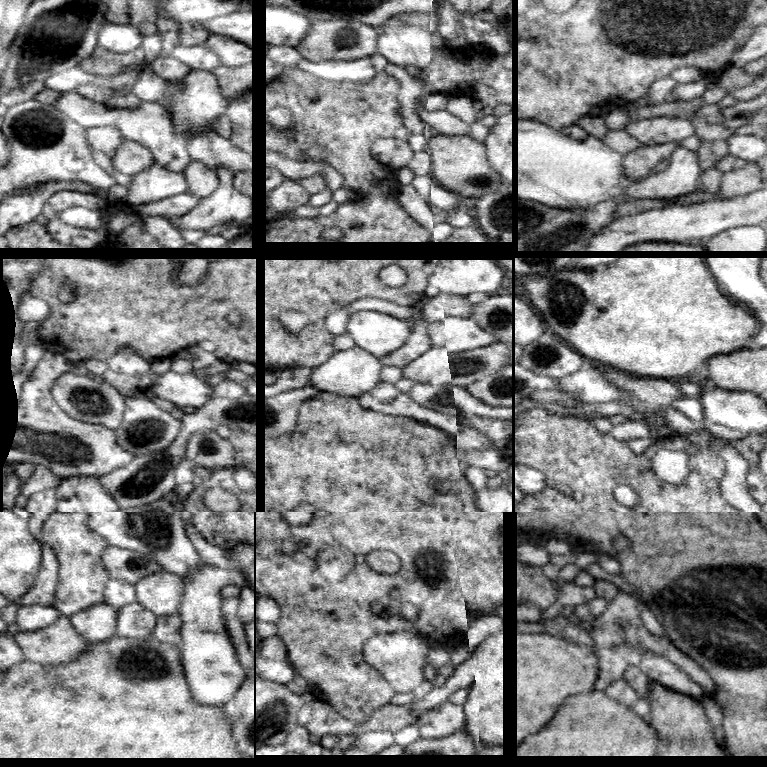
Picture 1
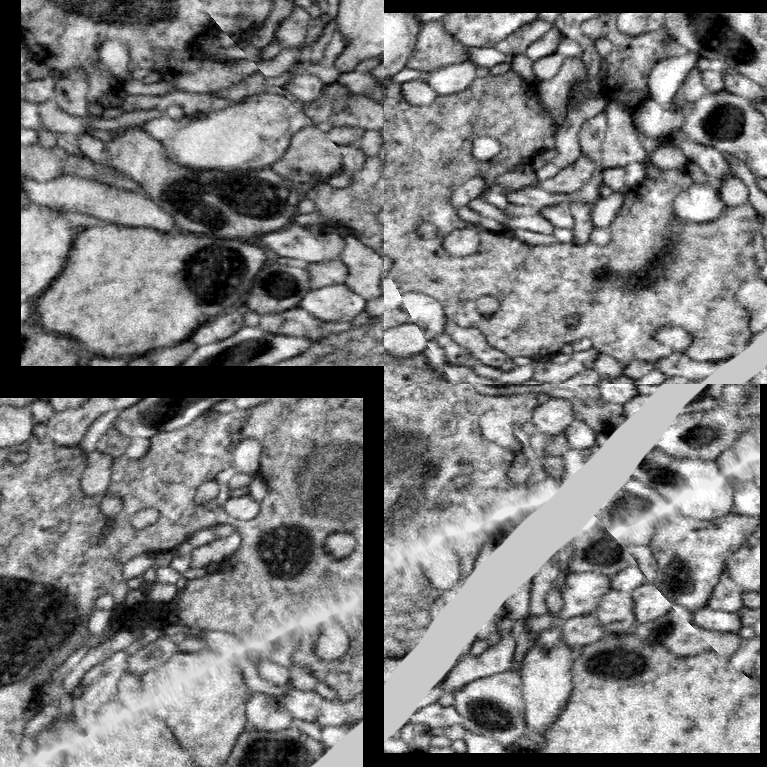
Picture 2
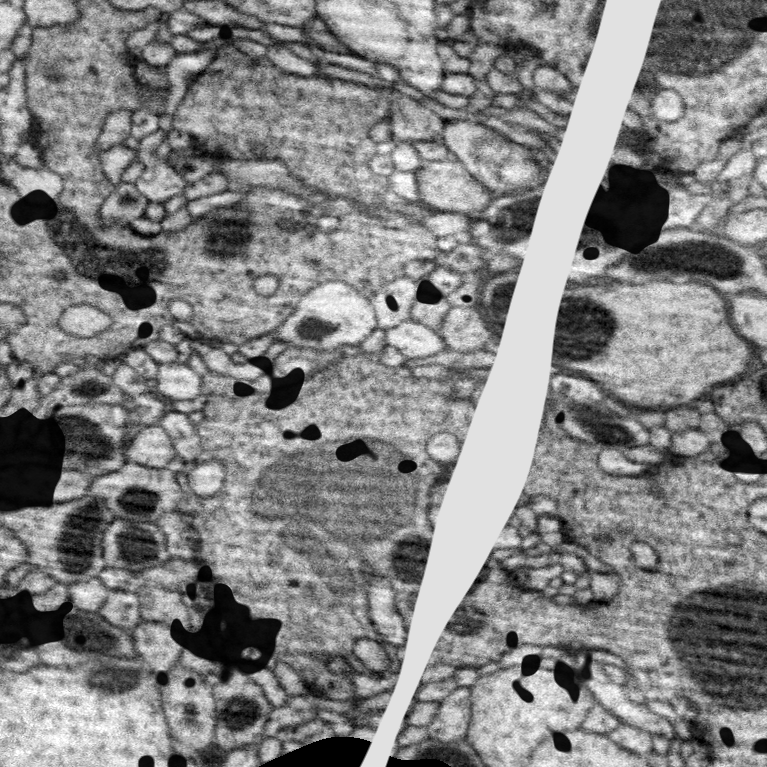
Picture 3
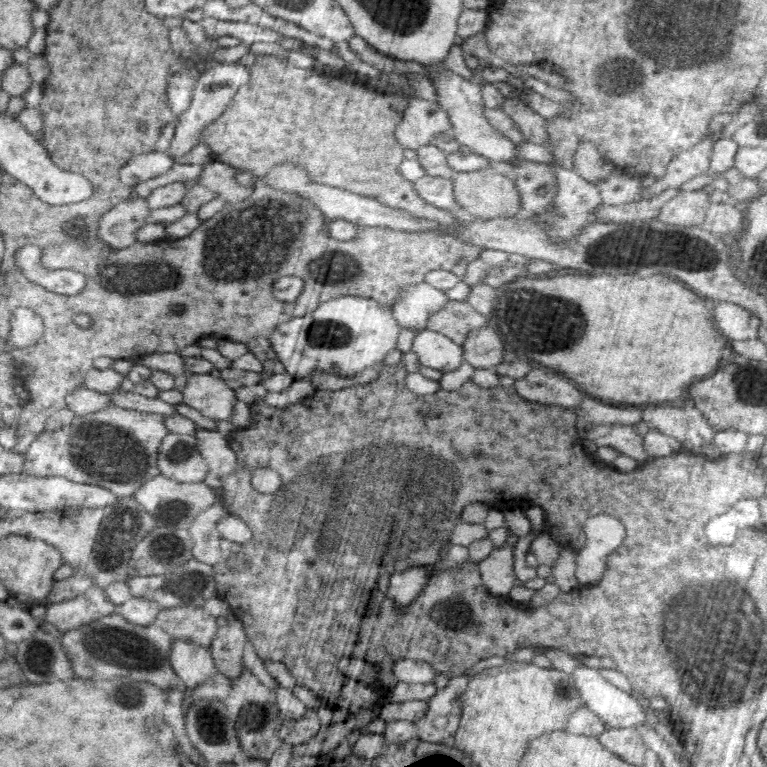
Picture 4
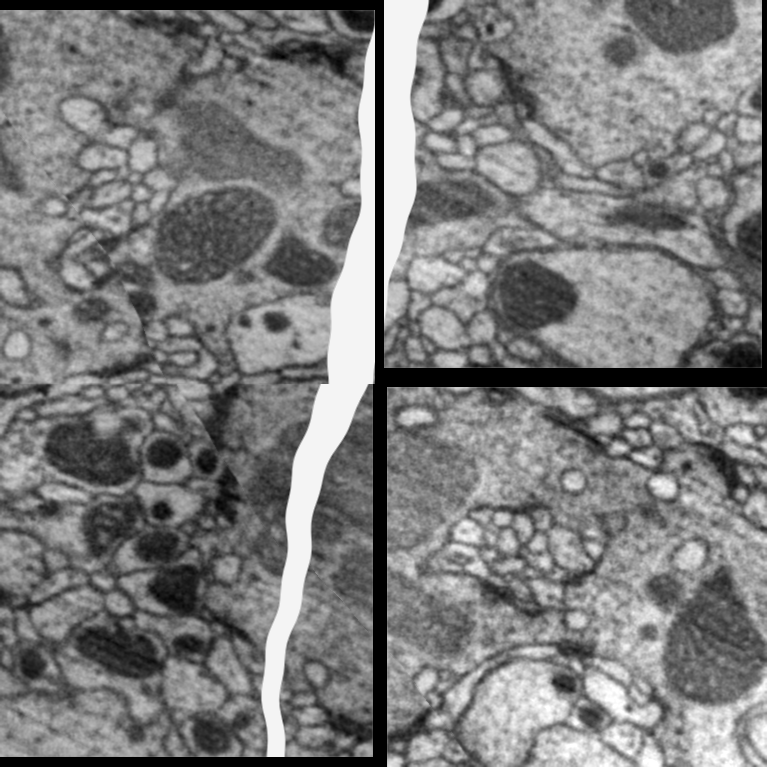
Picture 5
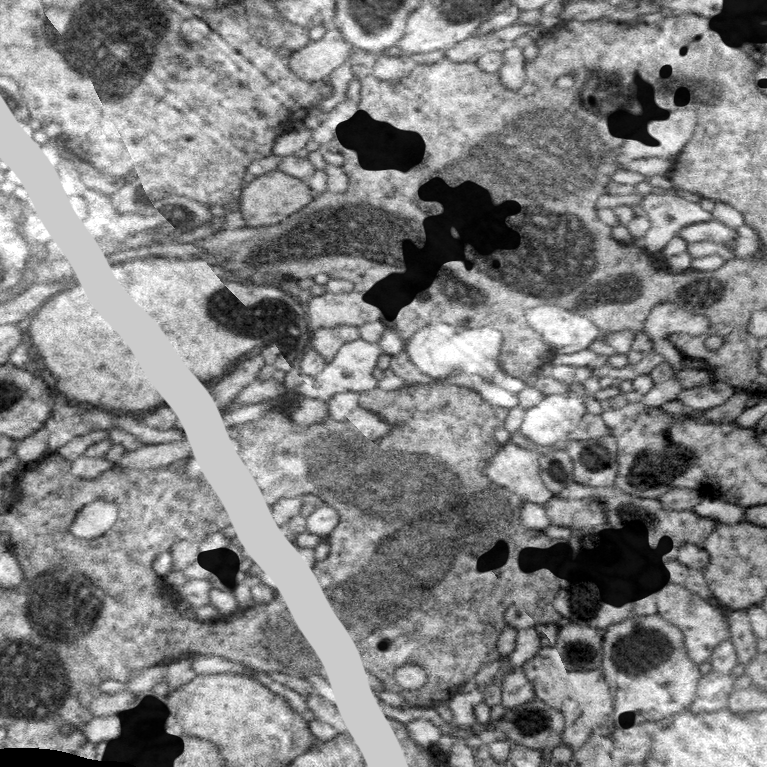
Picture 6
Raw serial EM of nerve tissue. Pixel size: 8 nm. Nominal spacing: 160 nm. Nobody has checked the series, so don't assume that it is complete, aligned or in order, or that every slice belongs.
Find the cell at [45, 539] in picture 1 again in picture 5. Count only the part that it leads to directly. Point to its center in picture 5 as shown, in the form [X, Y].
[90, 534]

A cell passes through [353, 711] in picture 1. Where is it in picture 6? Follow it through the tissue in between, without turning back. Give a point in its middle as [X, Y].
[366, 601]

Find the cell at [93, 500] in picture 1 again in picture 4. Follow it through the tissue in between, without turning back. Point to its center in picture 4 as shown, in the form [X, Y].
[12, 492]

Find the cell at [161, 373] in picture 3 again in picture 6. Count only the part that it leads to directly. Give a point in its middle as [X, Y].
[548, 423]

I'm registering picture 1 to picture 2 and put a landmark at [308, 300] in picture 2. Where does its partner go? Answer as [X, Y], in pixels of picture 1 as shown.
[470, 333]

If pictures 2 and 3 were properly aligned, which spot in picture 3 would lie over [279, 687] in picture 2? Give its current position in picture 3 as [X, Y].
[441, 697]

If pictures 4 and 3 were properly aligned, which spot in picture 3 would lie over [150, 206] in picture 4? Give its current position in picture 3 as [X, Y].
[130, 198]

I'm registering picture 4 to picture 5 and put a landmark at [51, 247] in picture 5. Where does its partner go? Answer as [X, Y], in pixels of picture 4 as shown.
[67, 226]

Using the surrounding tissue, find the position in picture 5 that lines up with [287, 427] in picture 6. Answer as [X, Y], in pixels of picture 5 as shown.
[494, 438]

